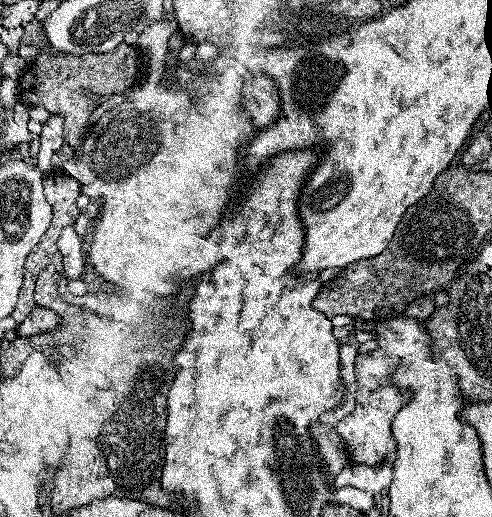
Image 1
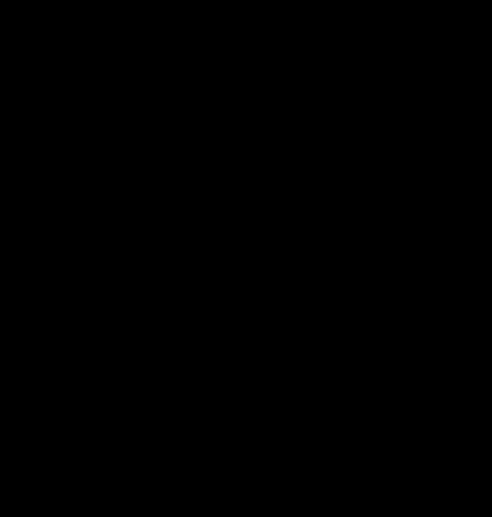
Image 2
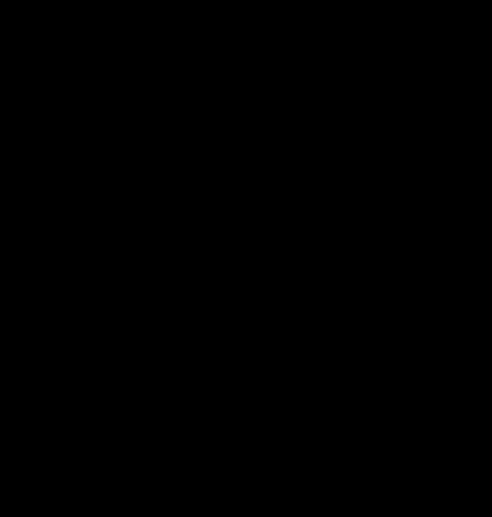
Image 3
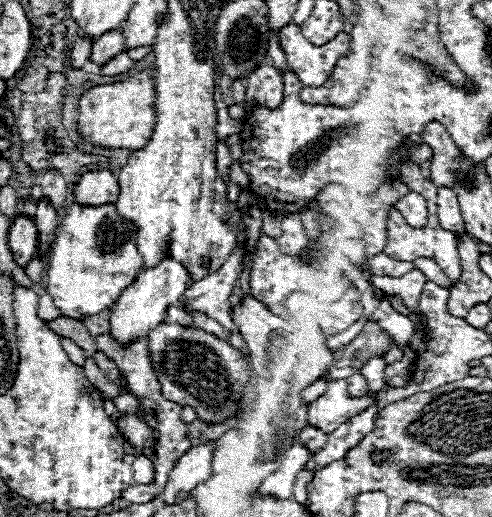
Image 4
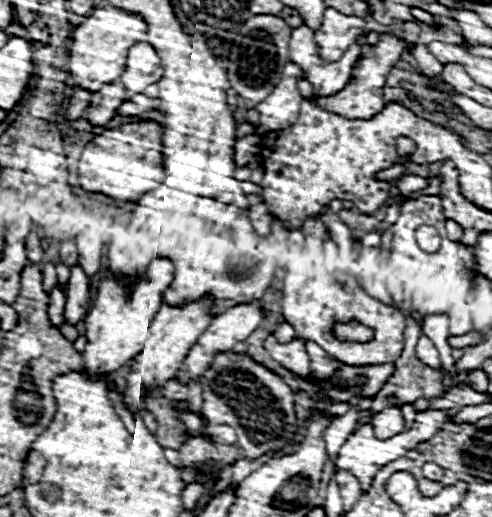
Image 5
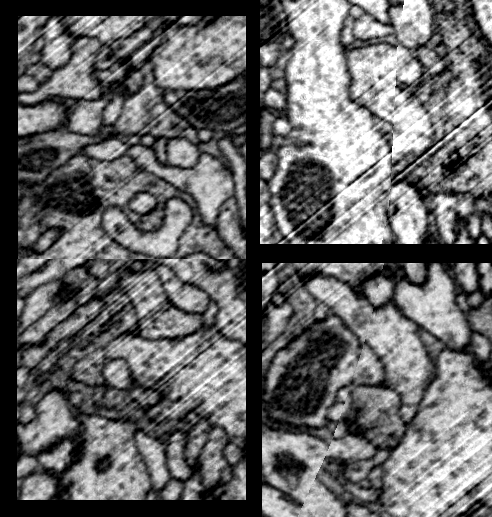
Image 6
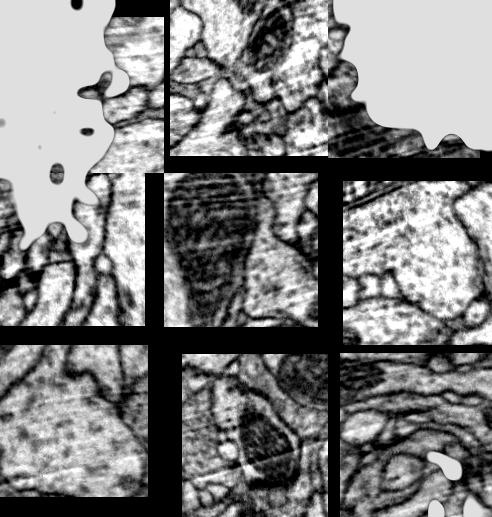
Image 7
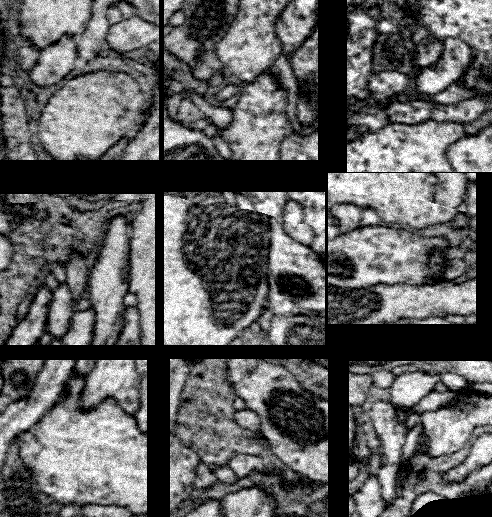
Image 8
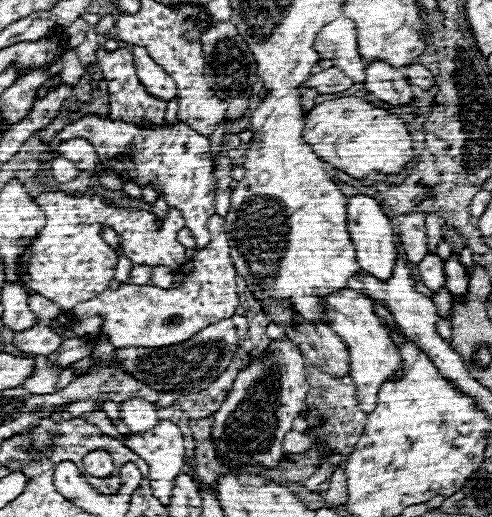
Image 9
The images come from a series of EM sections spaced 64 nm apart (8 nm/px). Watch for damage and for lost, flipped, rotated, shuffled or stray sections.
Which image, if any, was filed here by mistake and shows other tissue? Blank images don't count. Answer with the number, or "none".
1

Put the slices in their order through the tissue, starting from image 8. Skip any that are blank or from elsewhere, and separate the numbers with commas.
8, 7, 9, 6, 5, 4

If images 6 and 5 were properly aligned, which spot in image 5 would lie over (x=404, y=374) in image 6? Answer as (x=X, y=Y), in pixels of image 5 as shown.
(x=150, y=384)

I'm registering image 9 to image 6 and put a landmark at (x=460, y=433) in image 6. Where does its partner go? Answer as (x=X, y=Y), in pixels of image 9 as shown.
(x=418, y=422)

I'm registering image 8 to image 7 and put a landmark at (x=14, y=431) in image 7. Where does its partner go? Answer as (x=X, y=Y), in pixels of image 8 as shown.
(x=50, y=452)

